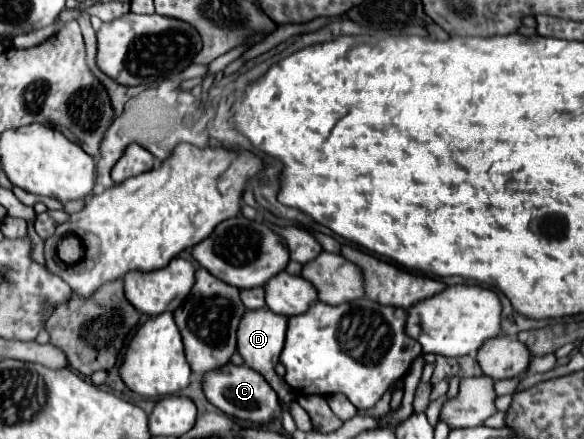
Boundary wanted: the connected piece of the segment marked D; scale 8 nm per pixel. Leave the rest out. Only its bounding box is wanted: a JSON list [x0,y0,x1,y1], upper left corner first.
[238,309,294,405]

